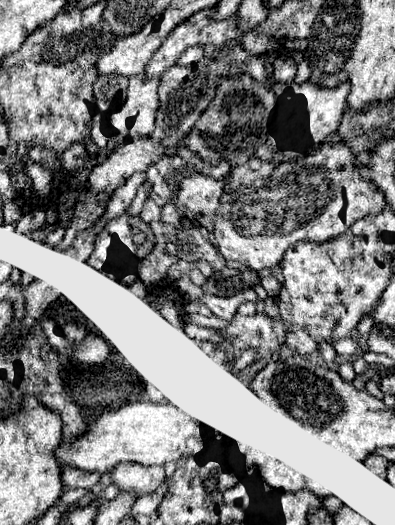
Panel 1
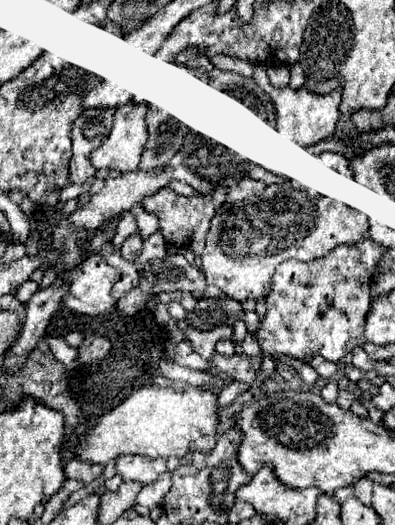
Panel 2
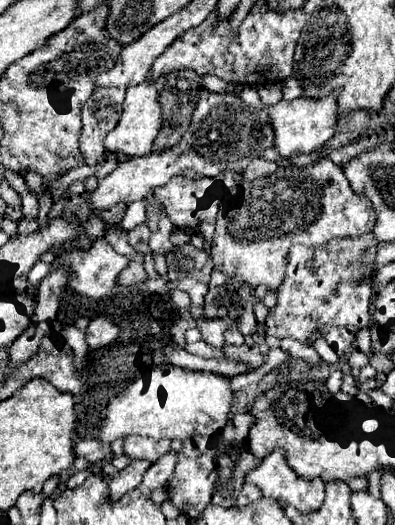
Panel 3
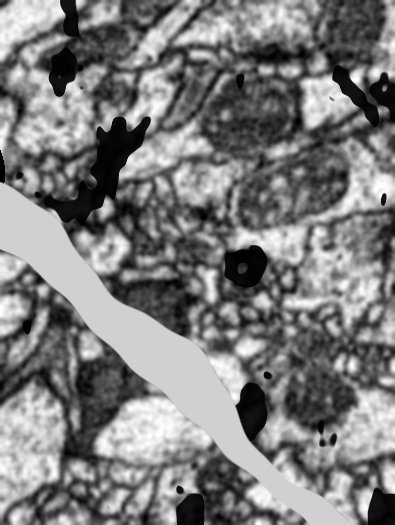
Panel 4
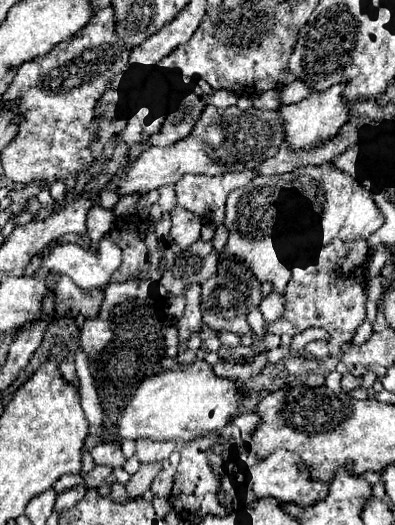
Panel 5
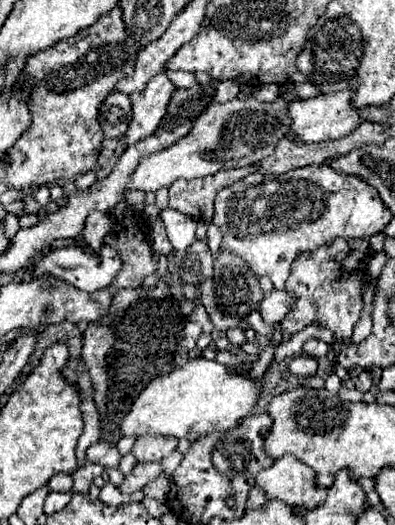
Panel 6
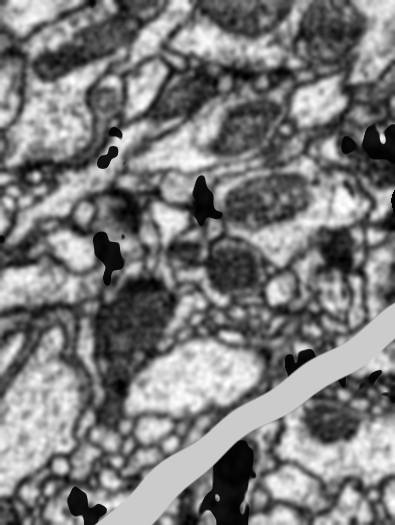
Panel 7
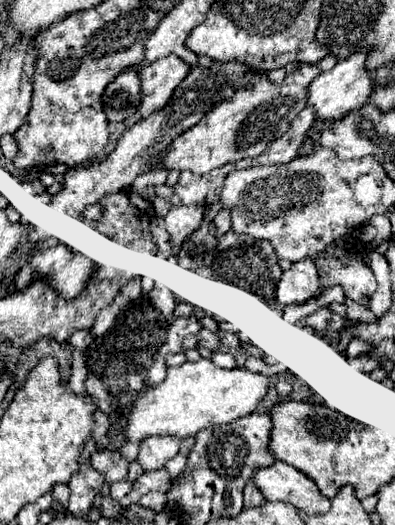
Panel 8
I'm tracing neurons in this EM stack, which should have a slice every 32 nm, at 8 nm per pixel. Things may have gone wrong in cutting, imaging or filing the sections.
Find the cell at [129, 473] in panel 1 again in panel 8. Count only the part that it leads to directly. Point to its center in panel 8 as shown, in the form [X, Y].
[155, 452]

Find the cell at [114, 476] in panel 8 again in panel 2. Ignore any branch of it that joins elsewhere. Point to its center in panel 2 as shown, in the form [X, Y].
[79, 470]

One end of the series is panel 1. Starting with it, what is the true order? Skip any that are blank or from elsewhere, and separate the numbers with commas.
1, 2, 3, 4, 5, 6, 7, 8

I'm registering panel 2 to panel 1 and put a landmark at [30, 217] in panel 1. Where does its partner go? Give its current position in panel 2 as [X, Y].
[9, 254]

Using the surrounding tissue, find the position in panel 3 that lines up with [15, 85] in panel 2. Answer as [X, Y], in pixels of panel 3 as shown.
[21, 65]

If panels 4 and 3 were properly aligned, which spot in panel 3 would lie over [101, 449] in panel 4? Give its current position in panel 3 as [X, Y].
[118, 425]

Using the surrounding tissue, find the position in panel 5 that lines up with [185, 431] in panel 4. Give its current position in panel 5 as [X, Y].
[198, 410]

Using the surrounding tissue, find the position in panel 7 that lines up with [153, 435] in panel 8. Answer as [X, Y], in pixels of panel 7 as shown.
[151, 409]

